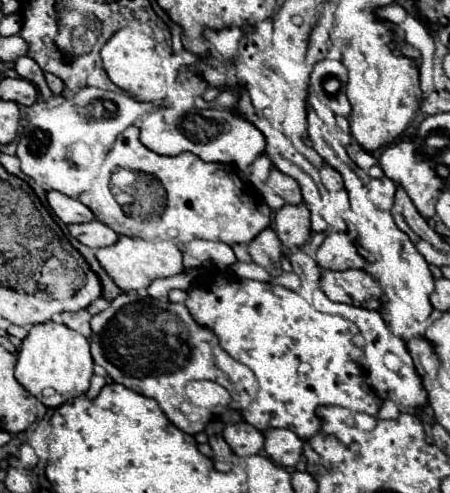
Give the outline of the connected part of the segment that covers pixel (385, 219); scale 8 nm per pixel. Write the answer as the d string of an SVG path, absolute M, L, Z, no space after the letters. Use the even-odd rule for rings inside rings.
M308 106L308 138L312 142L312 148L324 158L324 162L328 166L334 166L334 170L338 170L344 178L344 188L348 190L348 198L350 198L350 208L356 214L356 232L358 232L358 242L362 248L366 248L374 258L376 264L372 264L368 270L374 278L378 278L384 286L390 286L396 290L396 294L408 302L414 308L414 316L418 320L426 320L432 312L430 306L430 292L434 290L434 278L428 270L428 262L422 258L422 254L414 248L414 244L410 242L410 238L394 224L394 218L390 214L390 210L378 210L374 208L374 204L368 200L368 182L370 176L366 170L358 168L346 154L344 146L338 142L338 138L332 138L330 128L326 126L326 122L322 122L316 112Z

